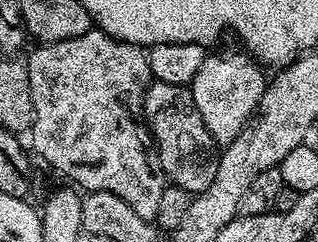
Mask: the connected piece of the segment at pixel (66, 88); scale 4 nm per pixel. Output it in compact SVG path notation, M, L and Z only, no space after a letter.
M94 26L80 34L80 38L68 38L64 42L38 44L31 56L25 57L28 66L28 82L32 90L34 124L28 133L33 151L46 164L67 176L79 189L86 192L107 192L124 198L140 218L157 221L160 210L160 194L168 187L168 181L158 167L158 154L150 129L140 119L142 98L152 83L150 57L137 44L129 44L109 36Z

